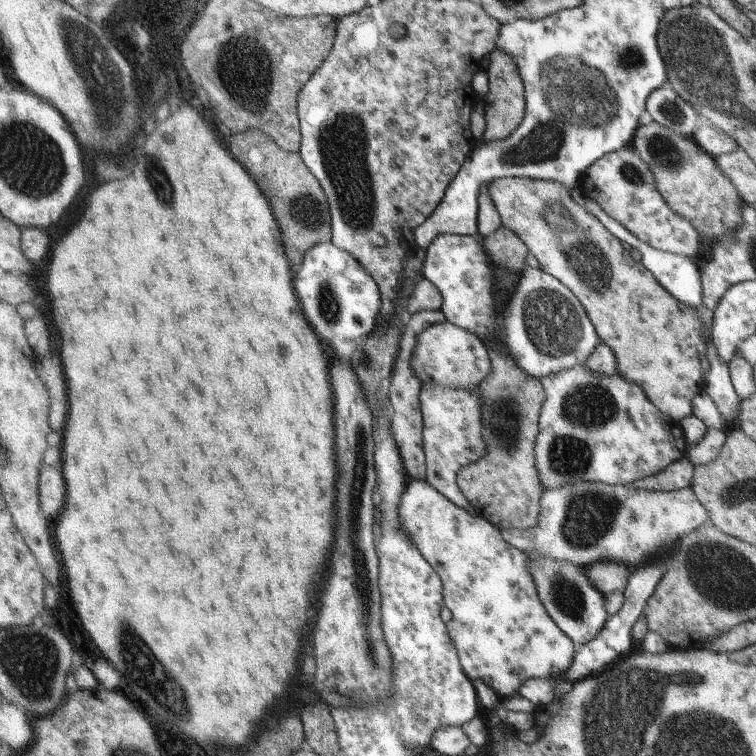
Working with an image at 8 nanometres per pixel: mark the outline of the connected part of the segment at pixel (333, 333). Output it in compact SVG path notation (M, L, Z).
M332 242L319 244L305 258L302 271L298 273L298 294L300 294L302 306L306 308L306 314L310 316L310 322L318 328L318 334L328 344L331 344L330 342L334 338L359 342L368 337L382 312L382 292L380 292L374 276L352 254Z

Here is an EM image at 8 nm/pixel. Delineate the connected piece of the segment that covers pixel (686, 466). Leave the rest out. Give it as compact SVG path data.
M684 458L670 464L664 471L645 479L637 480L630 486L635 489L648 489L650 491L677 491L691 486L693 468L694 466Z

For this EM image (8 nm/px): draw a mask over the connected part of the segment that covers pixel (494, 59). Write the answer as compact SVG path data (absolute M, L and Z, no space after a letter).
M495 48L491 52L489 68L486 73L489 78L489 89L485 96L485 122L486 129L479 140L483 145L488 141L501 141L512 135L521 126L525 118L525 86L517 68L516 60L508 53Z

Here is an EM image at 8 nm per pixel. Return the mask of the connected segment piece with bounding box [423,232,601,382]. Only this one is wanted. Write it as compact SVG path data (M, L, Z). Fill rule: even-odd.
M478 232L473 235L445 234L434 239L425 250L424 280L440 289L444 297L441 311L446 320L476 334L482 341L496 343L530 377L540 382L542 378L560 375L562 371L582 365L601 342L582 303L557 277L526 266L520 286L511 294L509 303L503 305L497 296L493 257L483 244L485 238Z

